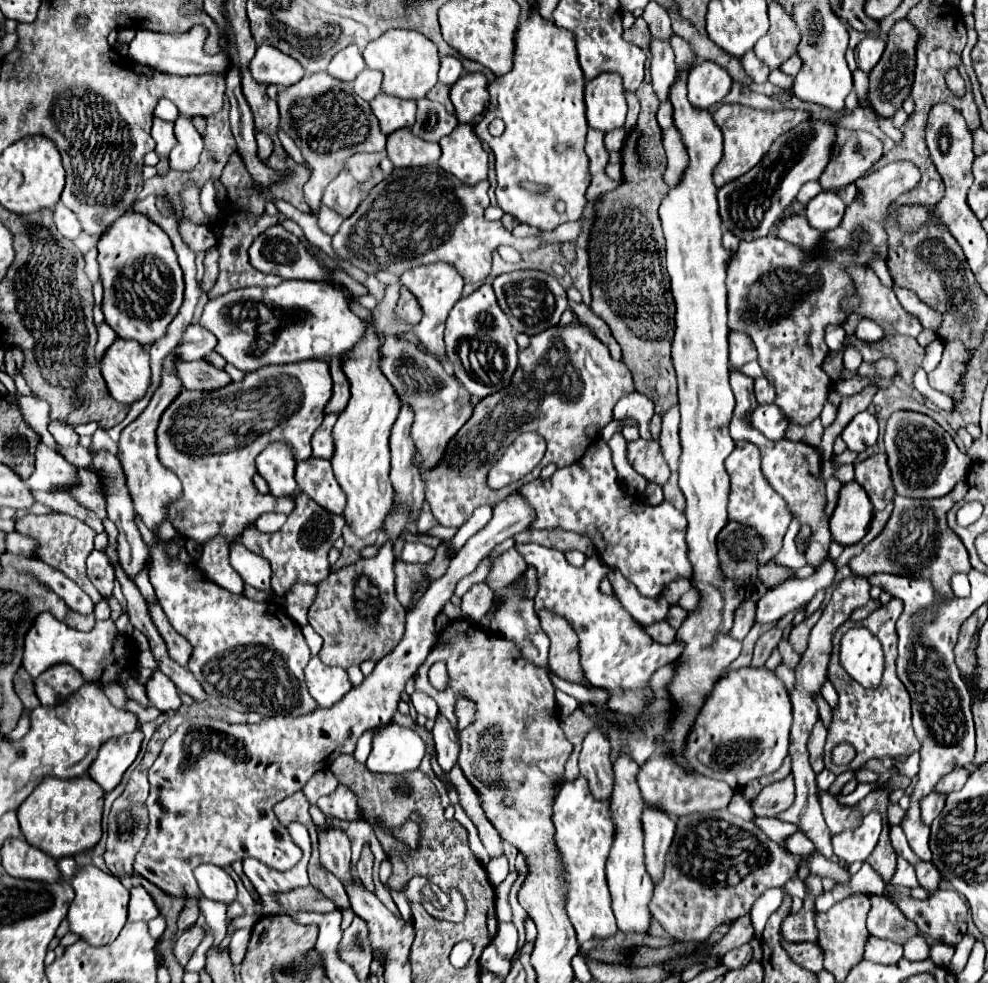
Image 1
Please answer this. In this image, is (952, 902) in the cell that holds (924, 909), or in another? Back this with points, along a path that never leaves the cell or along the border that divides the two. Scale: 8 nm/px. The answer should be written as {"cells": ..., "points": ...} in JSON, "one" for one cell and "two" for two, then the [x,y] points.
{"cells":"one","points":[[937,911]]}

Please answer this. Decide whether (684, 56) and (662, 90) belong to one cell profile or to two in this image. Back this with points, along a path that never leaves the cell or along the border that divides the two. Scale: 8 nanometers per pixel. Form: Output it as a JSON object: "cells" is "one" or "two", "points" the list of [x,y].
{"cells":"two","points":[[670,41],[672,49],[675,53],[675,66],[677,74]]}

